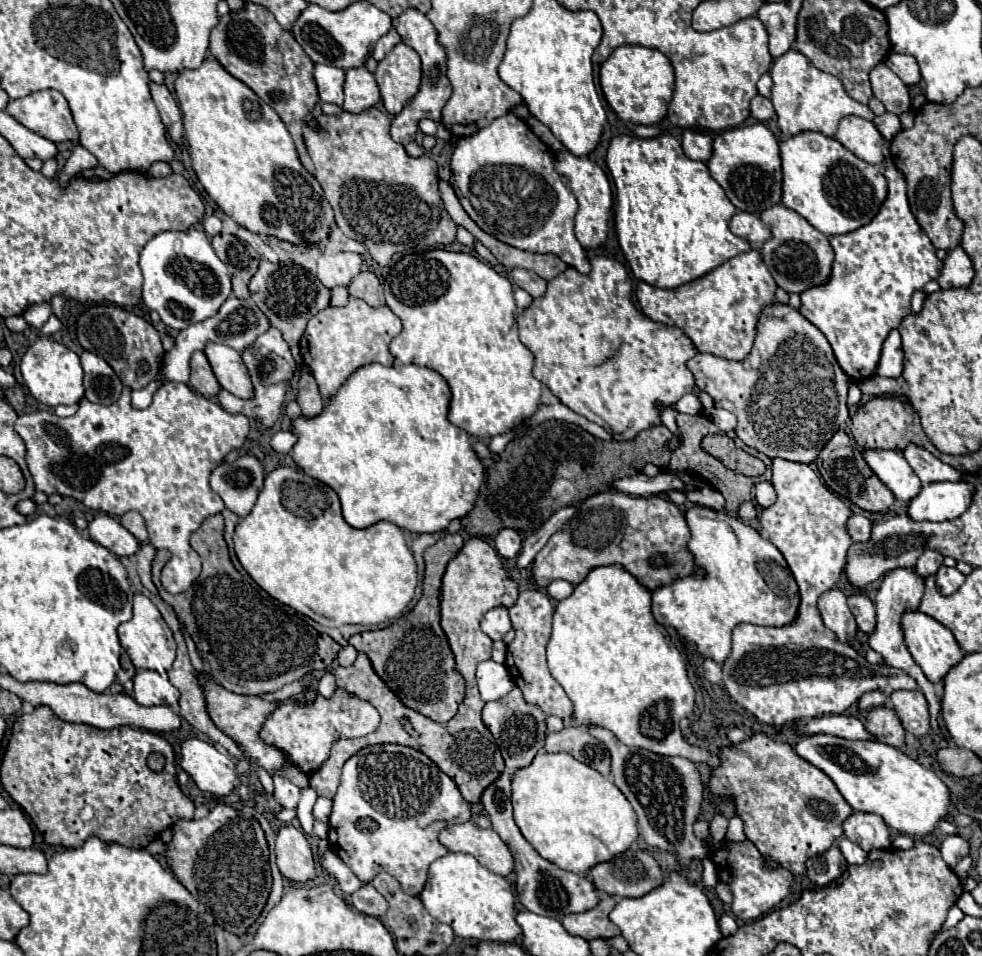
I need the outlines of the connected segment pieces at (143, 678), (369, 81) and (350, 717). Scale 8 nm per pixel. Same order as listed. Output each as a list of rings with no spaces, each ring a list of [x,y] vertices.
[[[140,669],[134,675],[134,699],[140,705],[176,705],[180,691],[156,671]]]
[[[366,65],[346,71],[344,95],[346,99],[342,109],[350,113],[360,113],[362,109],[370,109],[380,101],[380,89]]]
[[[304,687],[298,695],[280,701],[278,709],[274,709],[274,713],[264,721],[262,733],[258,735],[266,741],[266,745],[278,745],[278,749],[282,749],[294,765],[298,765],[306,775],[312,775],[330,755],[332,743],[344,737],[362,737],[372,733],[380,723],[380,713],[368,701],[362,701],[360,697],[354,697],[354,693],[346,693],[340,687],[336,687],[334,697],[330,699],[316,691],[316,699],[306,705],[308,689],[310,687]]]

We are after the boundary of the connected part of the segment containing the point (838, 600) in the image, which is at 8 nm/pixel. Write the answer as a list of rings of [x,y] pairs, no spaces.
[[[838,589],[826,591],[818,599],[818,611],[824,625],[838,637],[838,641],[850,645],[856,639],[858,625],[846,603],[846,595]]]

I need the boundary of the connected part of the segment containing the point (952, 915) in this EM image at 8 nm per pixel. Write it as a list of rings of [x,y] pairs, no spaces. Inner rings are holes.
[[[954,905],[954,907],[950,909],[950,913],[946,915],[946,921],[942,923],[942,927],[940,927],[940,931],[946,931],[946,929],[950,929],[950,927],[954,927],[954,925],[956,925],[956,923],[958,923],[958,921],[960,921],[962,917],[964,917],[964,913],[962,913],[962,911],[960,911],[960,909],[958,909],[958,907]]]

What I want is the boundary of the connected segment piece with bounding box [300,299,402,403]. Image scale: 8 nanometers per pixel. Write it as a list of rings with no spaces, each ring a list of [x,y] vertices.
[[[350,299],[346,307],[326,307],[318,311],[308,321],[300,345],[304,351],[304,363],[314,373],[324,403],[332,401],[334,393],[338,393],[338,389],[356,369],[370,363],[392,365],[394,357],[390,355],[388,345],[400,331],[400,319],[386,305],[374,309],[362,299]]]

